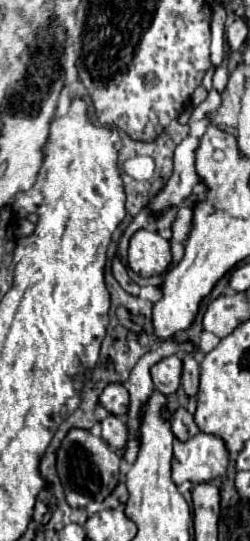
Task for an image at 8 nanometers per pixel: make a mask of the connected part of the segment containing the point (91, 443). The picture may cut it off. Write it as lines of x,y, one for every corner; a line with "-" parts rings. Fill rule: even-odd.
72,428
60,444
56,470
64,486
66,502
72,508
84,508
90,504
90,500
102,502
108,494
112,494
120,480
120,458
116,456
116,452
110,450
110,446
102,438
92,436
88,430

